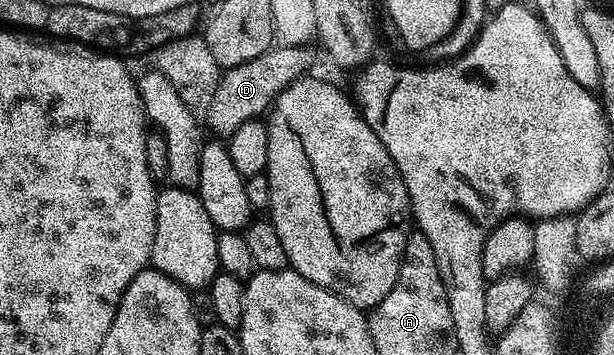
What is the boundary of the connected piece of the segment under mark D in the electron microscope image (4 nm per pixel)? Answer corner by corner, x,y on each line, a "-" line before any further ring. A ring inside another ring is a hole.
274,45
257,58
250,59
249,62
226,69
220,75
211,101
205,109
206,131
210,135
212,132
215,135
212,137
215,138
230,138
233,130
237,130
237,126
262,117
284,88
311,70
310,67
315,62
315,54
312,50
313,48
308,45
301,47

